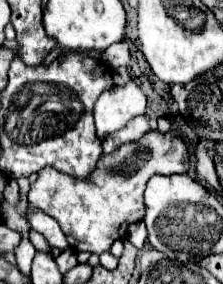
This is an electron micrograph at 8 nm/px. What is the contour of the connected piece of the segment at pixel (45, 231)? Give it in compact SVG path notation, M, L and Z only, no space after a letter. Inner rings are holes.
M27 212L27 218L29 218L29 222L31 222L31 228L37 230L37 232L41 232L53 248L57 248L57 250L61 250L61 252L69 248L65 234L61 232L61 228L57 226L57 222L55 222L51 216L41 214L41 212L37 212L37 214L35 214L35 212L33 212L33 214Z

